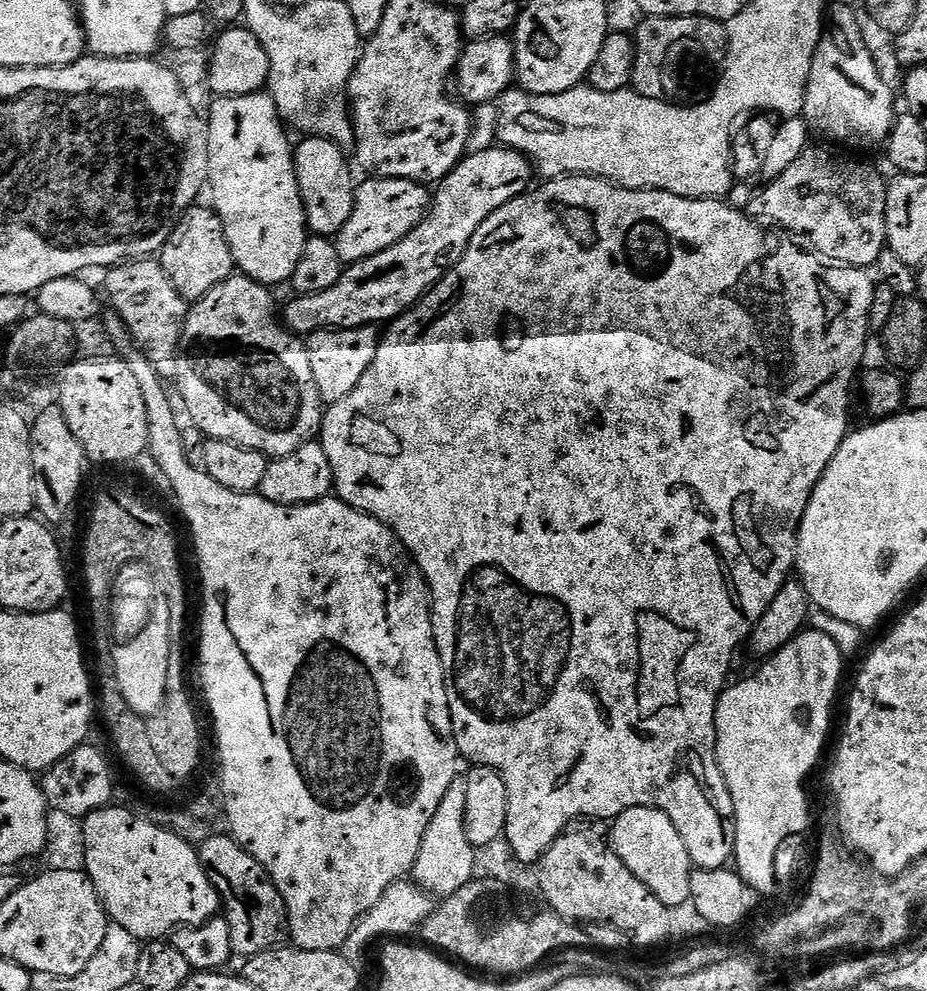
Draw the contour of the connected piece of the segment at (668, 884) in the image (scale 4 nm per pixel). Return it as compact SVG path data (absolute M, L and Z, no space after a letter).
M631 808L617 816L610 828L612 849L626 866L669 910L687 905L692 898L693 866L682 834L670 818L657 808Z

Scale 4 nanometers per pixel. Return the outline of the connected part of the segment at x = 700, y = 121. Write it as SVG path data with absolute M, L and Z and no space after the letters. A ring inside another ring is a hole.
M591 86L571 88L558 94L534 94L523 90L509 90L495 101L496 108L496 140L497 145L505 148L513 148L515 152L522 152L535 167L544 175L544 178L559 178L561 176L599 176L602 180L608 180L620 188L633 188L635 192L669 192L675 196L685 196L691 200L711 200L713 198L727 197L727 192L732 188L732 144L734 137L731 134L713 134L714 130L720 130L712 125L713 118L721 118L722 112L712 104L700 104L697 108L684 108L683 103L668 102L672 104L656 104L652 96L644 96L640 90L625 90L623 92L603 92Z

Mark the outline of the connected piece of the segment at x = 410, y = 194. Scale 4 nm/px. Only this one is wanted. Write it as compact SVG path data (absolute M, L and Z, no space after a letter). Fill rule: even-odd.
M368 178L358 188L356 208L335 241L340 257L346 262L359 262L394 246L423 224L430 207L430 192L423 184L412 180Z

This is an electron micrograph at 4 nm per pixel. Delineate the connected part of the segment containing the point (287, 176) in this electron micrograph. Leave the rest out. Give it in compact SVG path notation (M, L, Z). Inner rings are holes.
M263 91L251 92L248 96L229 96L220 98L215 101L216 109L212 112L212 117L207 117L206 123L208 126L208 153L210 154L210 188L216 191L216 204L214 203L215 211L220 213L226 236L232 246L232 252L235 254L236 262L239 271L250 277L252 280L257 280L260 284L269 286L277 286L276 284L284 284L295 277L298 266L304 257L304 251L310 239L310 229L308 226L308 215L304 209L304 195L300 193L300 183L296 177L296 158L294 155L293 145L288 145L288 136L284 133L286 129L285 121L272 100L271 95L265 94Z

